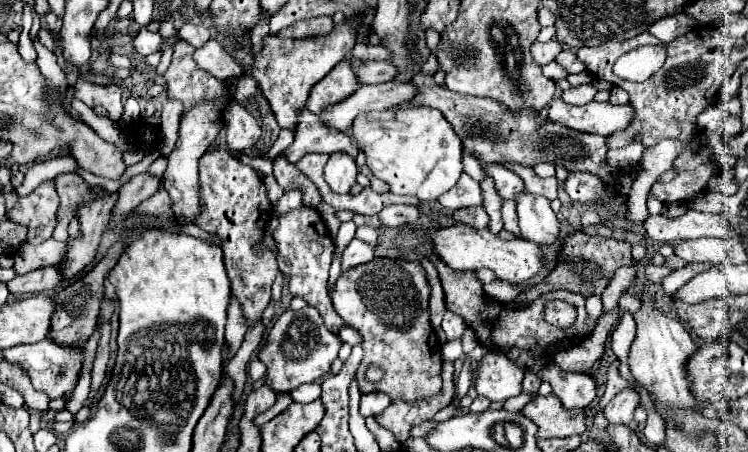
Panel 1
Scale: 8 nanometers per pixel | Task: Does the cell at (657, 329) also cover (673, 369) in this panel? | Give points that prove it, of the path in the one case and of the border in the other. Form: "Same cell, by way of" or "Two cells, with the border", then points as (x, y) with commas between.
Same cell, by way of (668, 349)

